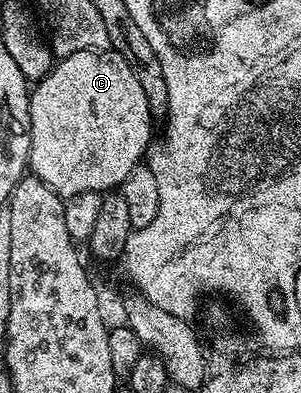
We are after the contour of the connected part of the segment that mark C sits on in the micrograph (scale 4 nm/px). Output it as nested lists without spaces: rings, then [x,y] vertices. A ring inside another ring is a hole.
[[[90,49],[60,57],[30,94],[31,146],[27,164],[30,172],[40,177],[58,197],[70,199],[83,193],[106,194],[118,190],[144,160],[152,144],[153,118],[145,90],[137,75],[133,75],[133,66],[117,52]]]

